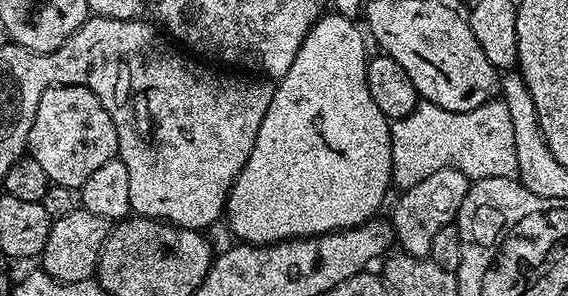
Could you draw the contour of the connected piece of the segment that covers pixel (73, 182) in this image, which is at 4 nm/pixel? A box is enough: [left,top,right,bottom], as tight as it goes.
[28,85,120,189]

